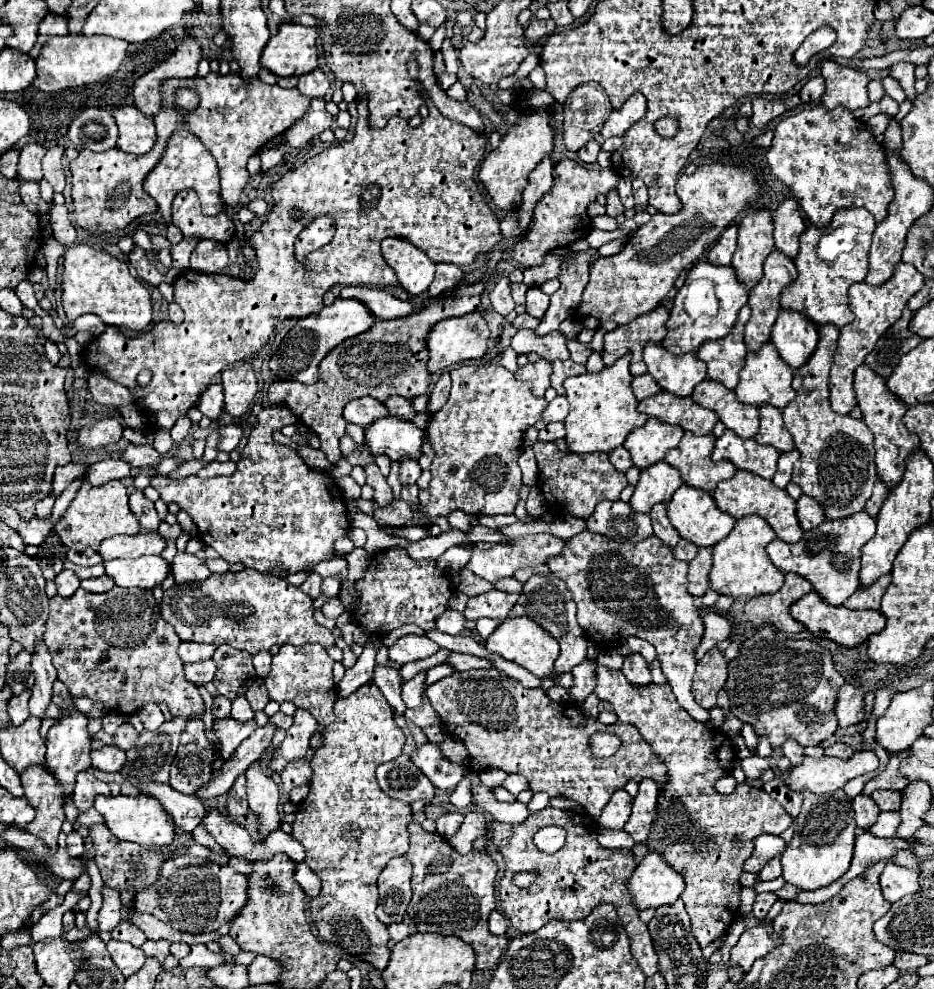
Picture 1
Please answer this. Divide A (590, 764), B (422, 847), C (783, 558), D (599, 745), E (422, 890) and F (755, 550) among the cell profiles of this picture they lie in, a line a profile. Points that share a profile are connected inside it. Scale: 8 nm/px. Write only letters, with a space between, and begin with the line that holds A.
A
B E
C
D
F

